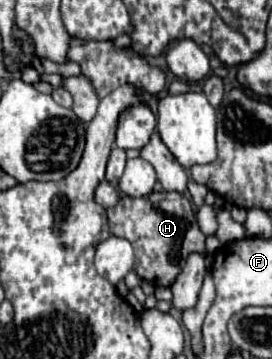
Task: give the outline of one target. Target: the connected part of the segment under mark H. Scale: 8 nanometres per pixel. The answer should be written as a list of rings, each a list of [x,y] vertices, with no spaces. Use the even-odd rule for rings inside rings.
[[[151,192],[149,196],[121,196],[117,206],[107,208],[109,230],[125,238],[135,250],[135,272],[153,286],[171,286],[189,252],[205,254],[205,234],[199,230],[191,202],[179,192]]]

